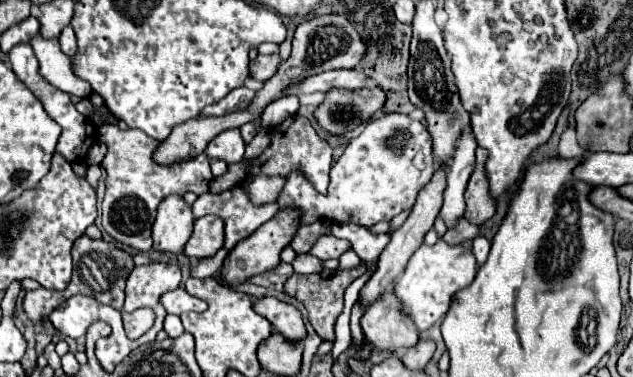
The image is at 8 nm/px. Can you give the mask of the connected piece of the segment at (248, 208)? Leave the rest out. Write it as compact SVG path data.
M233 186L225 192L219 192L219 194L213 194L213 192L207 192L207 194L201 194L195 204L193 204L193 214L199 218L199 216L205 216L205 214L215 214L219 216L223 222L225 222L225 248L227 250L233 250L237 242L241 242L243 238L251 236L261 224L265 224L269 218L273 218L279 210L279 204L277 202L269 202L269 204L253 204L247 190L243 186Z

